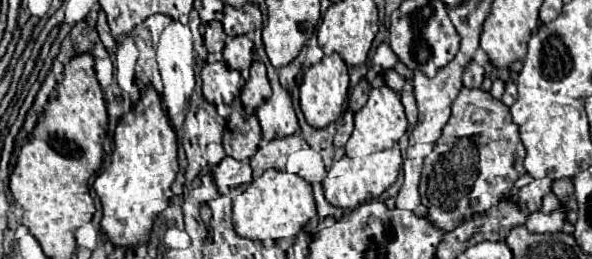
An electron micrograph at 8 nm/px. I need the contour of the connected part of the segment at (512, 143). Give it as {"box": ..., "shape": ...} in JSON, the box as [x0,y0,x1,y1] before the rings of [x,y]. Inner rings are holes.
{"box":[419,88,525,232],"shape":[[[463,88],[457,100],[453,102],[453,112],[443,128],[443,134],[439,136],[439,140],[433,146],[433,152],[425,158],[423,164],[419,194],[421,194],[421,204],[427,208],[427,220],[435,228],[443,232],[451,232],[467,216],[497,206],[497,202],[509,198],[515,180],[525,174],[523,160],[525,160],[525,146],[519,140],[519,130],[511,120],[509,108],[501,100],[495,100],[489,92],[483,92],[479,88],[473,90]]]}

